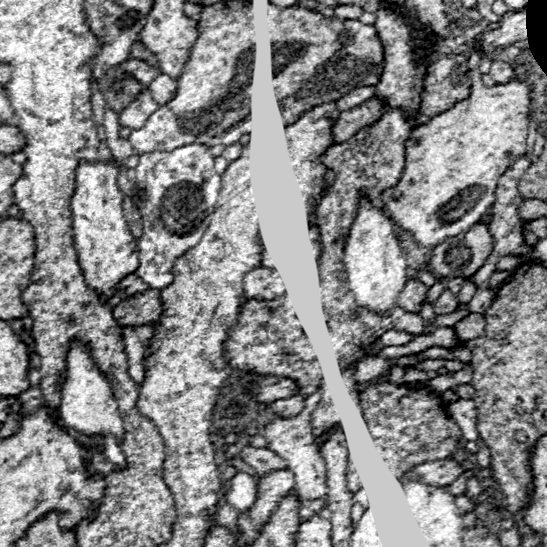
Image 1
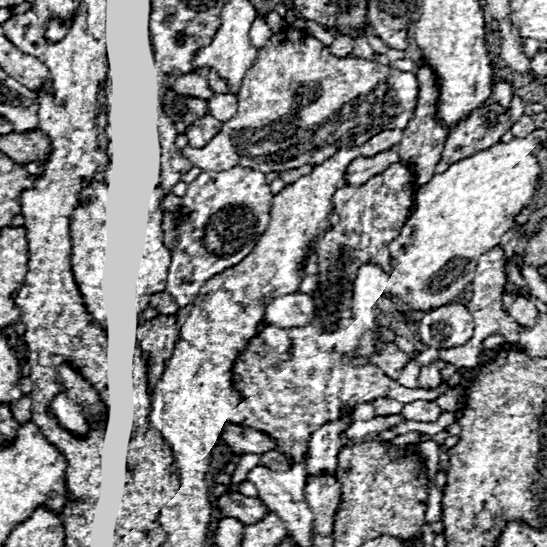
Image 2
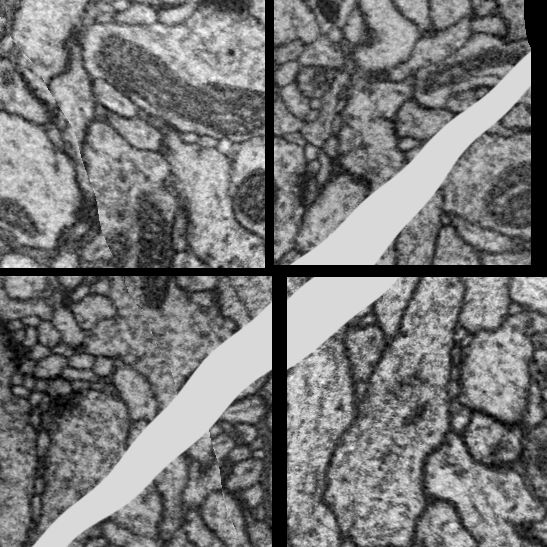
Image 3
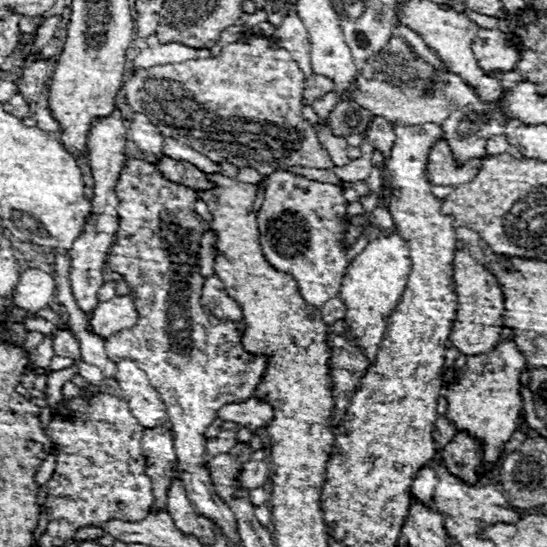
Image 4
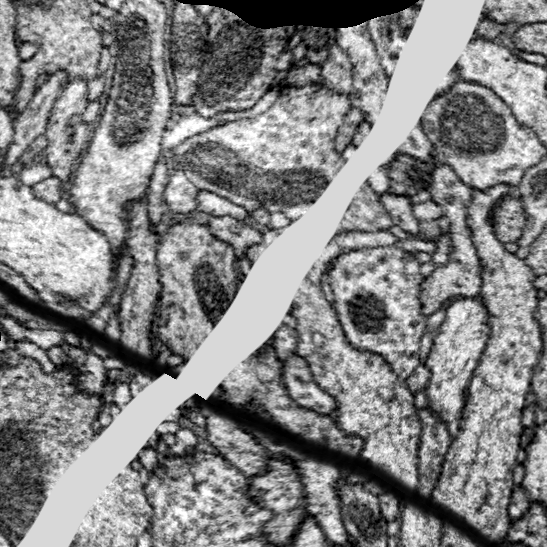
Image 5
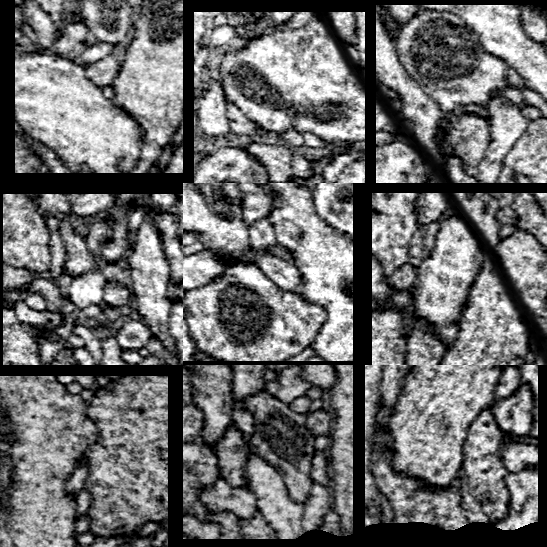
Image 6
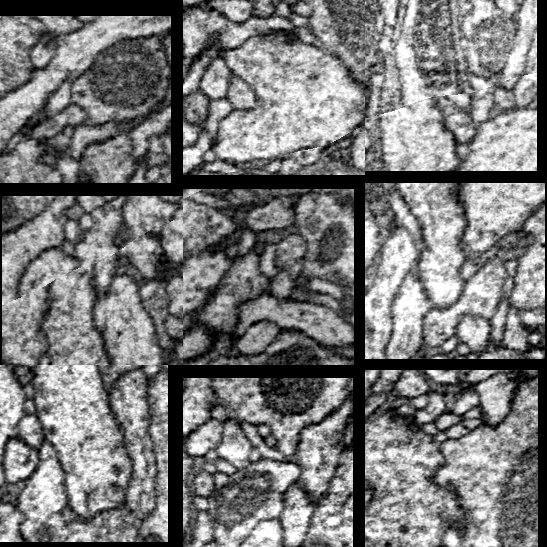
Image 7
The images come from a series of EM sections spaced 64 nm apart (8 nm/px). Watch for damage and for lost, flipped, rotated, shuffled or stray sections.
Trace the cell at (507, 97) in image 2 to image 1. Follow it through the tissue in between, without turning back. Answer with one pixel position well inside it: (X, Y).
(451, 172)

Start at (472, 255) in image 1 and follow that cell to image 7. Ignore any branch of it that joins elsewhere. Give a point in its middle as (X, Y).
(474, 332)

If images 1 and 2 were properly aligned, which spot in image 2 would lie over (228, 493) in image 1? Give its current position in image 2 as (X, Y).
(221, 539)

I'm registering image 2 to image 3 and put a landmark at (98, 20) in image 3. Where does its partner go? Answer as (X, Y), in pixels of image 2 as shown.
(401, 70)

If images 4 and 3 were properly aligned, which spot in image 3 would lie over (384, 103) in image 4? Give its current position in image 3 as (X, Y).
(349, 66)

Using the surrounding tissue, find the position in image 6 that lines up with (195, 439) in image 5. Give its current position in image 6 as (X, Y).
(164, 359)

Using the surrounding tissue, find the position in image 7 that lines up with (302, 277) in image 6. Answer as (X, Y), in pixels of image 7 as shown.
(239, 334)

